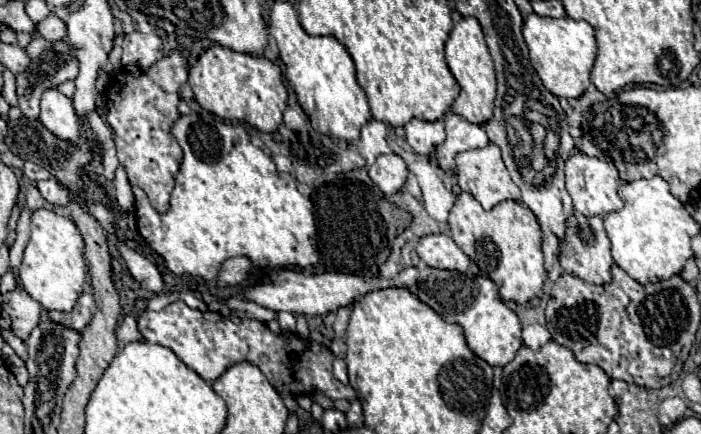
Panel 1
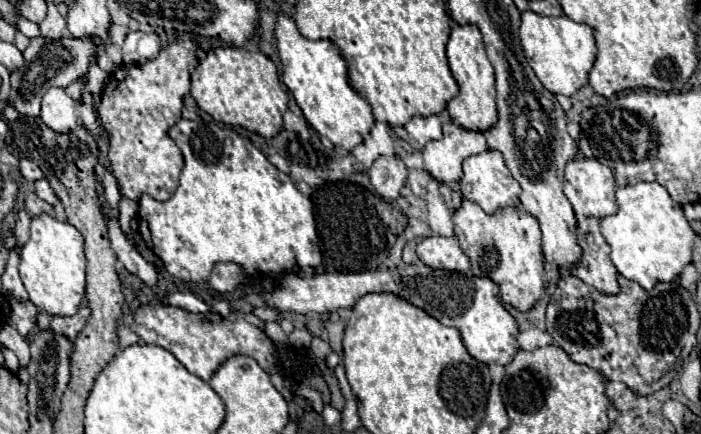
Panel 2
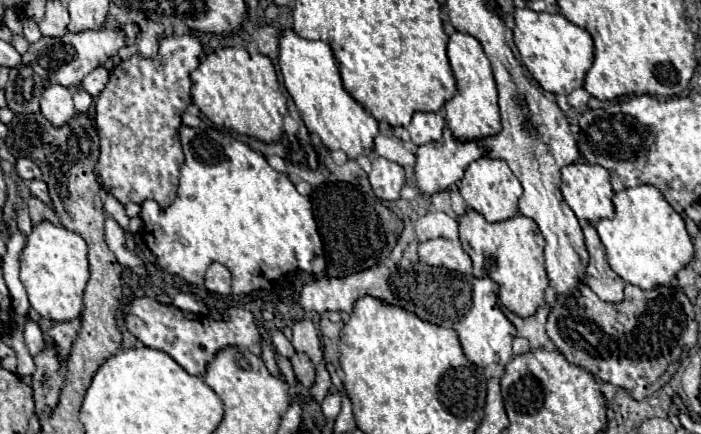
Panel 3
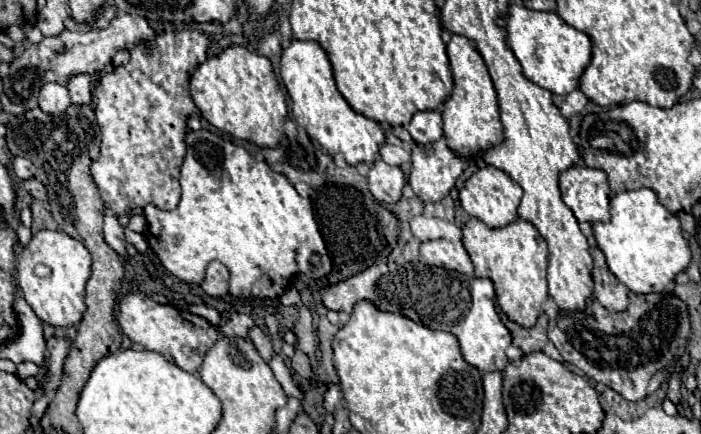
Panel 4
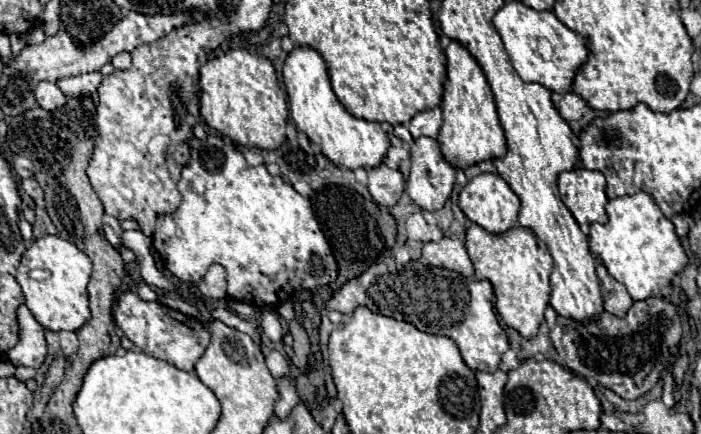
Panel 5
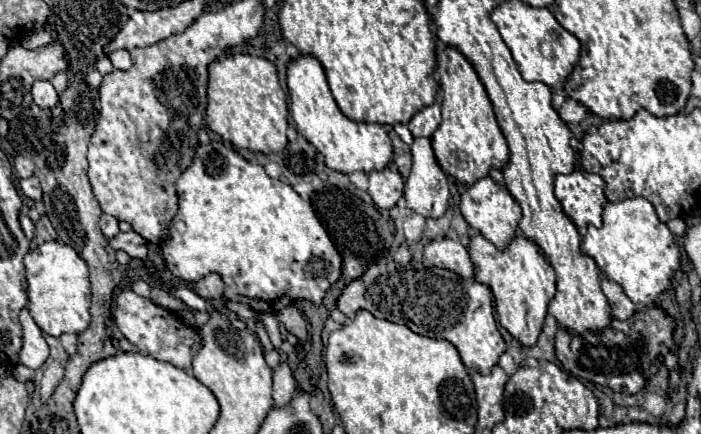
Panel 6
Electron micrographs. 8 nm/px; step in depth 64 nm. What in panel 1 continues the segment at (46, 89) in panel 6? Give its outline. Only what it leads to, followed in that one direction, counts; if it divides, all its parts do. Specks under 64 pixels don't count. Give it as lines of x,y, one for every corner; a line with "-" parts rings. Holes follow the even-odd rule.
50,88
48,92
44,92
40,108
42,108
40,122
50,132
54,132
62,140
76,142
80,138
78,116
76,116
76,110
72,108
72,100
66,98
60,90

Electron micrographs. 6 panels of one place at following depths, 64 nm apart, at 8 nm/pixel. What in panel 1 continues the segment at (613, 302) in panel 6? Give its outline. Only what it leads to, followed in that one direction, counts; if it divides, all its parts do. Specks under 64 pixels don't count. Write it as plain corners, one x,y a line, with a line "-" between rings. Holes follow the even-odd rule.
574,212
568,220
568,228
566,228
566,244
562,244
560,248
560,266
572,274
578,276
590,284
610,284
612,282
612,268
614,260
610,256
610,240
604,232
602,226
602,218
596,216
596,220
590,220
586,216
582,216
580,212

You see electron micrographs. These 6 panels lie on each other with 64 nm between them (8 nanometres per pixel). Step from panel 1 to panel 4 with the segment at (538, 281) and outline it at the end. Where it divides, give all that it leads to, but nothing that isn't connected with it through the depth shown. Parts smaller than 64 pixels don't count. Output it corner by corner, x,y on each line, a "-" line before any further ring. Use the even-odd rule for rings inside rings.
470,218
470,222
462,226
462,234
464,248
476,268
476,278
490,278
496,288
500,310
522,328
532,328
542,312
542,304
548,300
548,248
544,238
524,220
516,220
502,228
488,228
484,222

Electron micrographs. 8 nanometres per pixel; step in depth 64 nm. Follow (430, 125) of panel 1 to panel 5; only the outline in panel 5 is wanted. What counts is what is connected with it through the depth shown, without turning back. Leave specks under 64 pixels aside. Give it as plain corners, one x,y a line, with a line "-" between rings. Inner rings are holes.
430,108
430,110
424,110
424,112
418,112
412,120
410,120
410,134
414,138
418,136
430,136
430,138
436,138
438,132
440,132
440,126
442,126
442,114
440,114
440,108

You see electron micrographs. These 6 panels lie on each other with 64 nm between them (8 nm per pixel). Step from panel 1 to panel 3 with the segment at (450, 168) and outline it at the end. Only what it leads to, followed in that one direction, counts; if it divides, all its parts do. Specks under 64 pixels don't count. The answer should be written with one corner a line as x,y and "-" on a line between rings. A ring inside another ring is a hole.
444,128
444,134
440,140
432,142
432,144
424,144
416,150
416,166
414,166
414,184
416,188
426,194
432,196
436,192
444,192
448,190
454,182
462,180
464,170
474,162
480,160
484,156
484,144
482,142
458,142
452,138
450,130

